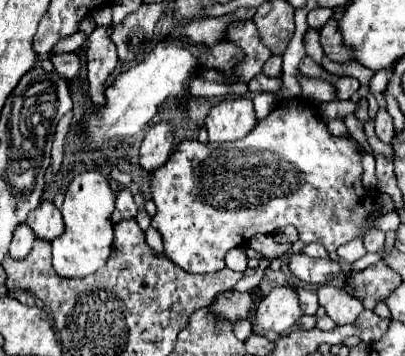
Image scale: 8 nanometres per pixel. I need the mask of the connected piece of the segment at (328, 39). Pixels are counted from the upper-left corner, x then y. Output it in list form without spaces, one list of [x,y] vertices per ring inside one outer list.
[[[329,18],[327,24],[321,28],[321,48],[325,56],[333,62],[345,64],[351,62],[353,50],[341,42],[341,32],[337,30],[337,18]]]

